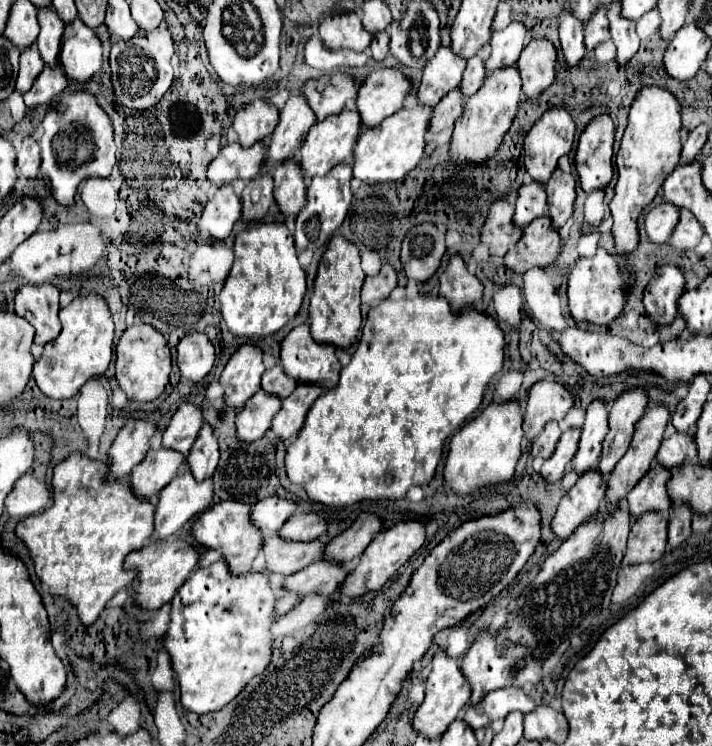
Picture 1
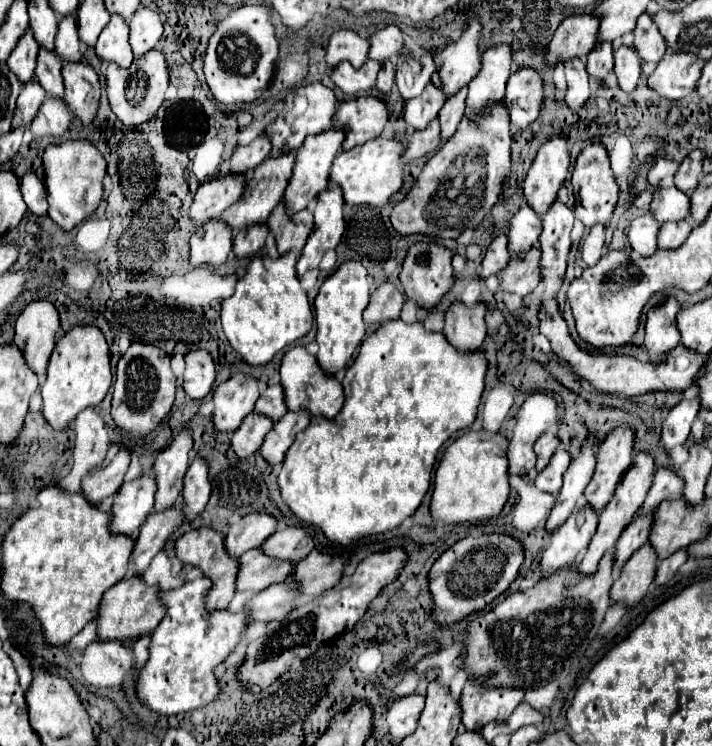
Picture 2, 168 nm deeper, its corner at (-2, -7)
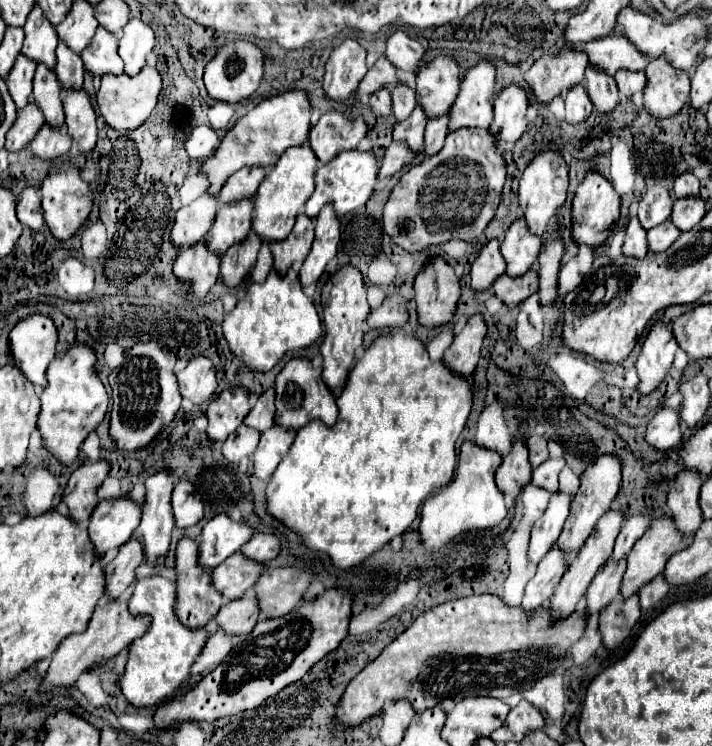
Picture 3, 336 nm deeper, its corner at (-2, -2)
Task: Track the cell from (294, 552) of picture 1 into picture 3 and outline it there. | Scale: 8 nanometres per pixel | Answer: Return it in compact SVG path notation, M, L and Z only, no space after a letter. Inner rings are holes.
M236 553L210 571L210 583L216 587L216 591L222 593L224 599L232 601L244 597L254 587L252 583L256 583L262 571L264 567L260 563L246 559L242 553Z

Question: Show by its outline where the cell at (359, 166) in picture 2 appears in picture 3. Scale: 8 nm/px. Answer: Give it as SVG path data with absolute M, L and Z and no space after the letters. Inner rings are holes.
M344 151L340 155L336 155L330 163L320 165L316 169L316 187L314 193L310 195L306 207L304 207L304 215L308 215L310 219L316 219L318 211L326 205L332 203L334 213L338 217L366 205L366 201L372 197L374 187L376 187L376 175L378 175L378 161L370 151Z

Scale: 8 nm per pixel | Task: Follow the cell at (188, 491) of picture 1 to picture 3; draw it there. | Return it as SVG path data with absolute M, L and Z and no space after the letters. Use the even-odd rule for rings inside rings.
M136 539L124 543L114 561L104 567L106 599L118 599L134 581L134 569L144 561L144 549Z

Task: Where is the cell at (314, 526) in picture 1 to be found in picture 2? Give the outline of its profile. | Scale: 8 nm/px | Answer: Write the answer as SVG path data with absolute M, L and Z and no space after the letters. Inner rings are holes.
M290 526L280 532L274 532L268 540L264 540L264 544L260 548L264 552L268 552L268 556L296 562L296 560L304 560L304 556L308 556L308 552L312 552L314 540L304 528Z

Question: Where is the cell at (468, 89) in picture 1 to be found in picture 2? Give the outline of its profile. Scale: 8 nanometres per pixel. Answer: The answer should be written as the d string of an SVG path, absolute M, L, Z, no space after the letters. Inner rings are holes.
M468 86L462 88L462 92L458 92L456 96L450 96L446 100L446 104L442 106L438 118L440 118L440 126L442 126L442 140L450 138L452 132L456 130L460 118L464 116L466 110L466 96L468 96Z

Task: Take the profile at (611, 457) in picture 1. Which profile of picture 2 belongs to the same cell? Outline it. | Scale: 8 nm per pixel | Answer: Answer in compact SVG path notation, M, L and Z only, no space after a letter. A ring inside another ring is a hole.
M622 424L608 432L608 436L598 446L598 464L590 484L586 486L586 500L596 508L604 508L614 494L616 484L620 482L622 474L632 464L632 448L634 448L634 428Z

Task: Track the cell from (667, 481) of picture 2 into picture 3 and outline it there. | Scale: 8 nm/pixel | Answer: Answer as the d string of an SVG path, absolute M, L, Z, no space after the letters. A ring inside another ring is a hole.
M632 515L622 523L622 529L616 537L616 545L614 551L610 555L610 559L606 559L606 563L610 561L620 561L622 557L628 555L628 551L632 549L632 545L636 543L636 539L640 539L640 535L644 535L644 531L650 525L650 515Z

